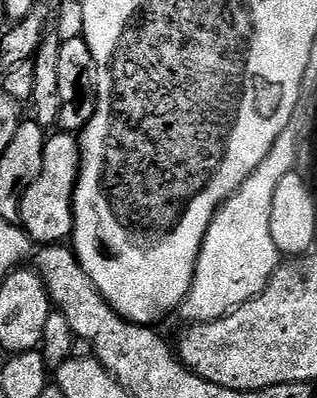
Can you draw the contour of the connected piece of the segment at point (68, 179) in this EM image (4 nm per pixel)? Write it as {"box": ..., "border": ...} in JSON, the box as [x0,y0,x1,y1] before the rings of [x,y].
{"box":[19,131,81,245],"border":[[[54,131],[45,141],[43,170],[39,170],[39,178],[31,182],[27,194],[23,194],[21,203],[19,224],[33,240],[34,245],[59,244],[72,237],[73,195],[79,173],[81,173],[81,145],[78,137],[71,132]]]}

